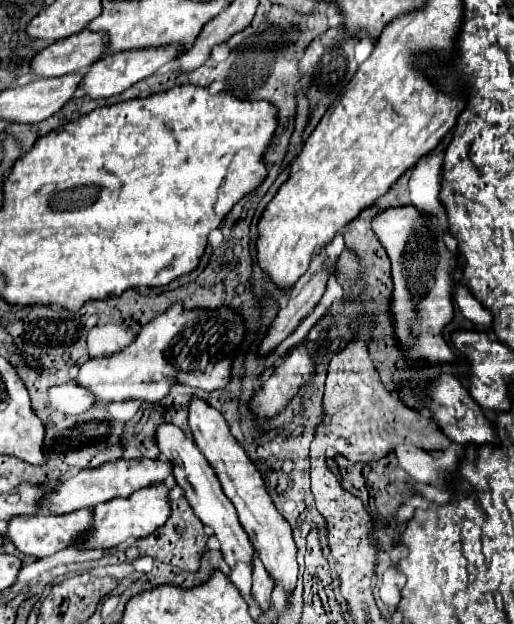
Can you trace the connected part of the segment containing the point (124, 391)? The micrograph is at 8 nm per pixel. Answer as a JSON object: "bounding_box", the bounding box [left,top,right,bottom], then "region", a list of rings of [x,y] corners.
{"bounding_box":[76,303,246,403],"region":[[[182,303],[170,305],[162,315],[142,327],[136,341],[126,349],[110,355],[110,357],[92,357],[80,365],[76,383],[84,389],[92,391],[98,401],[126,401],[126,399],[140,399],[146,403],[154,403],[164,399],[170,393],[170,385],[184,381],[182,375],[188,375],[188,385],[198,387],[204,391],[224,389],[232,377],[232,359],[234,353],[246,337],[246,323],[244,319],[228,305],[220,309],[184,309]]]}

